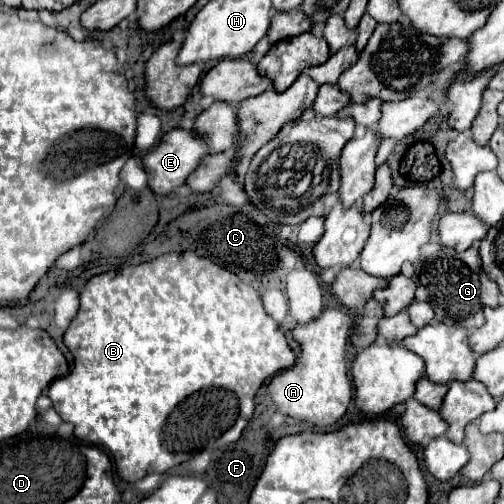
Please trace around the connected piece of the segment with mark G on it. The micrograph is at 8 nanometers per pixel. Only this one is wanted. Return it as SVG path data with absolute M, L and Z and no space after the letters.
M477 246L465 252L455 252L453 248L441 248L437 256L423 260L417 266L417 302L429 302L435 310L435 320L447 326L461 326L465 330L475 330L485 324L483 308L497 308L499 286L489 280L483 272L481 256Z

